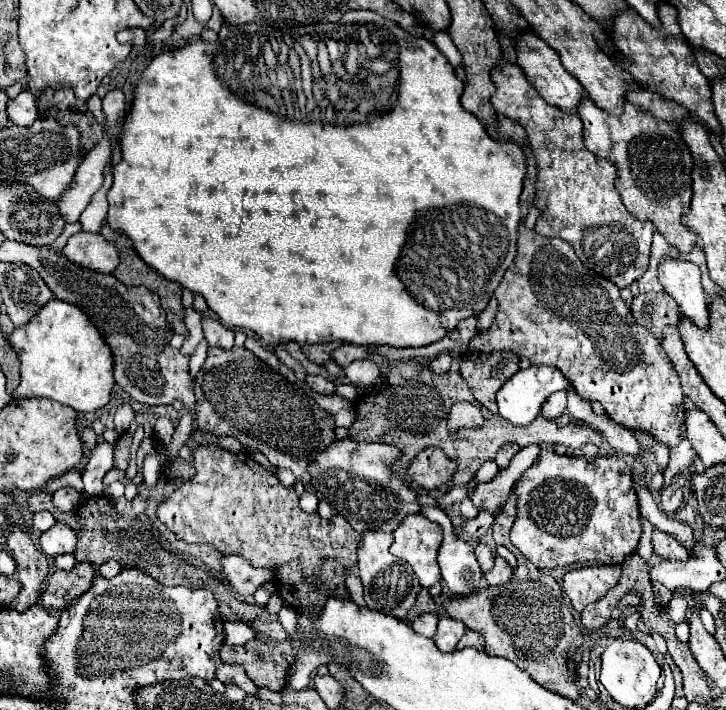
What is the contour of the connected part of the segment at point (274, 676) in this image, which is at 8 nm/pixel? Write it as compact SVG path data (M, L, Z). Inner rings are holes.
M224 646L224 650L220 650L220 658L224 662L244 664L246 674L260 688L268 688L272 692L282 692L286 686L288 668L284 662L276 662L272 658L262 658L260 654L256 654L254 650L248 650L248 648L232 648L232 646Z

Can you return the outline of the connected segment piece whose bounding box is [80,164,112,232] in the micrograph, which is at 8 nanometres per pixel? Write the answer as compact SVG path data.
M110 164L106 166L106 174L104 174L104 186L100 188L100 192L96 192L96 196L90 200L90 204L86 206L86 210L80 216L80 224L86 232L100 232L102 222L106 220L106 190L112 186L112 170Z

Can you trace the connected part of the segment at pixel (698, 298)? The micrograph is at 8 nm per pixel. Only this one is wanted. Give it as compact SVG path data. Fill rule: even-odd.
M664 256L658 264L658 280L676 300L686 318L700 328L708 326L708 296L700 284L700 270L696 264L682 258Z

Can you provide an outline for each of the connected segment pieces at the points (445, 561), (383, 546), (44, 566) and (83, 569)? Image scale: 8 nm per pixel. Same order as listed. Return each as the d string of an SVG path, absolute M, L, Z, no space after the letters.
M420 508L420 514L438 522L444 530L444 542L438 550L438 564L442 570L442 578L452 594L468 596L476 592L482 584L482 570L474 556L474 550L468 542L458 540L450 534L450 518L440 508Z
M364 532L362 542L358 546L358 570L360 570L360 580L364 586L364 600L366 606L372 610L386 610L384 614L390 614L394 618L406 620L408 610L414 606L416 596L420 592L420 582L414 574L414 570L408 566L408 562L396 558L390 554L390 544L394 536L392 534L382 534L382 532Z
M16 522L10 526L6 534L6 544L10 548L10 554L16 560L16 574L22 582L22 590L10 602L8 608L22 612L22 610L28 610L36 602L38 590L42 588L42 582L48 574L48 560L32 544L26 528L18 526Z
M76 562L76 570L56 570L52 572L52 578L46 578L46 582L52 582L52 606L54 610L64 610L74 598L82 596L94 580L94 568L88 562Z

